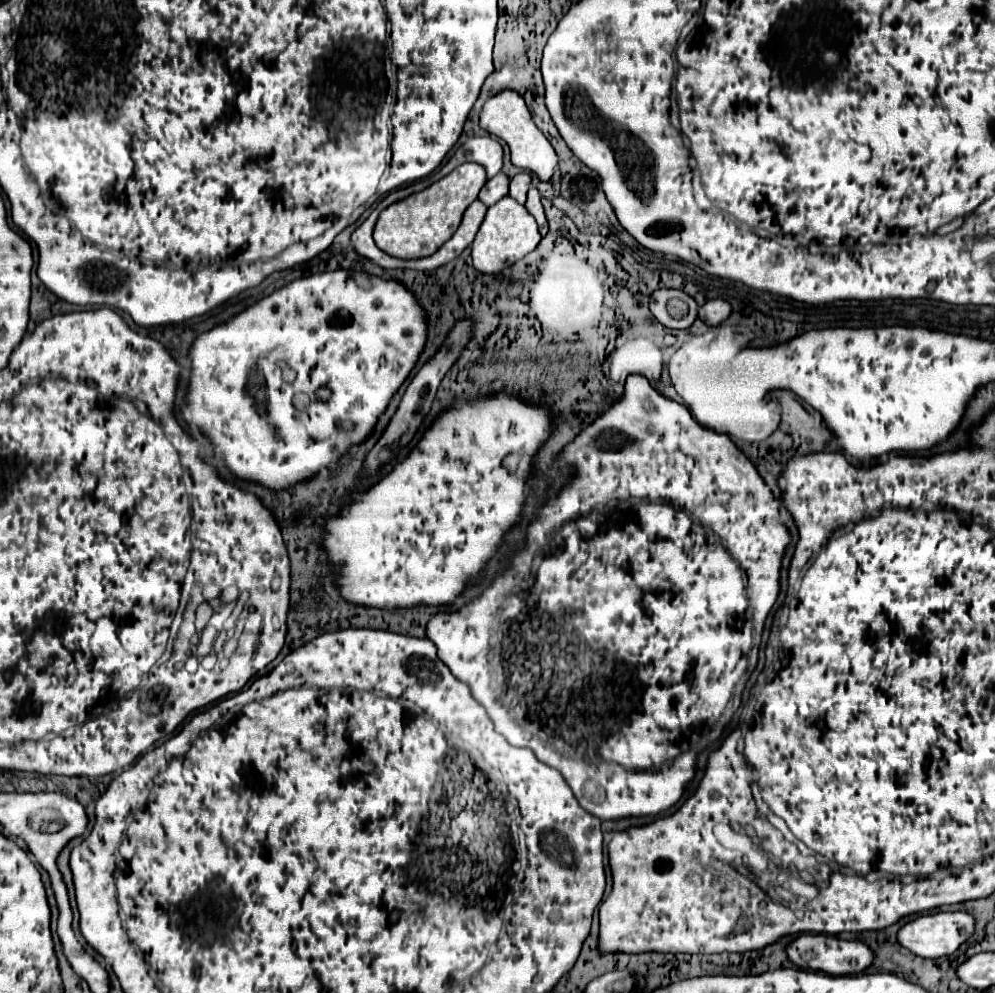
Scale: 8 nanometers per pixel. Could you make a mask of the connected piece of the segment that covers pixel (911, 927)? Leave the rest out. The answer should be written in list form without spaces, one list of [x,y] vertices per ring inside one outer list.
[[[939,911],[929,915],[919,915],[913,921],[905,923],[899,933],[897,941],[911,953],[925,957],[925,959],[937,959],[943,955],[951,955],[971,933],[973,933],[973,917],[963,911]]]

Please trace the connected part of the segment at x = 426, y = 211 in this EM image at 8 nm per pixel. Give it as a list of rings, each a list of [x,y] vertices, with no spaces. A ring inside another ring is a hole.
[[[463,163],[457,169],[453,169],[447,177],[433,183],[431,187],[419,193],[413,193],[401,201],[395,201],[377,219],[375,233],[373,233],[375,243],[385,253],[403,257],[403,259],[427,257],[435,253],[457,231],[465,209],[477,199],[485,181],[487,181],[487,175],[481,165]]]

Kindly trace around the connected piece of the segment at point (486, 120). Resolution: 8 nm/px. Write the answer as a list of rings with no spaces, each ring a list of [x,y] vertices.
[[[501,91],[493,95],[481,109],[481,129],[489,131],[491,135],[503,139],[511,149],[511,161],[519,169],[527,169],[535,173],[541,181],[549,181],[555,167],[557,167],[557,153],[547,137],[535,127],[531,113],[517,91]]]

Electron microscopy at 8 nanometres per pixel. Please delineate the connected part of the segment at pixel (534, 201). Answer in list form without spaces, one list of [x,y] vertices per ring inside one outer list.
[[[535,187],[529,189],[529,195],[527,195],[527,203],[525,203],[525,207],[527,207],[527,211],[537,219],[541,235],[547,235],[547,229],[549,229],[549,227],[547,227],[547,219],[545,219],[543,205],[541,205],[541,193],[539,193]]]

